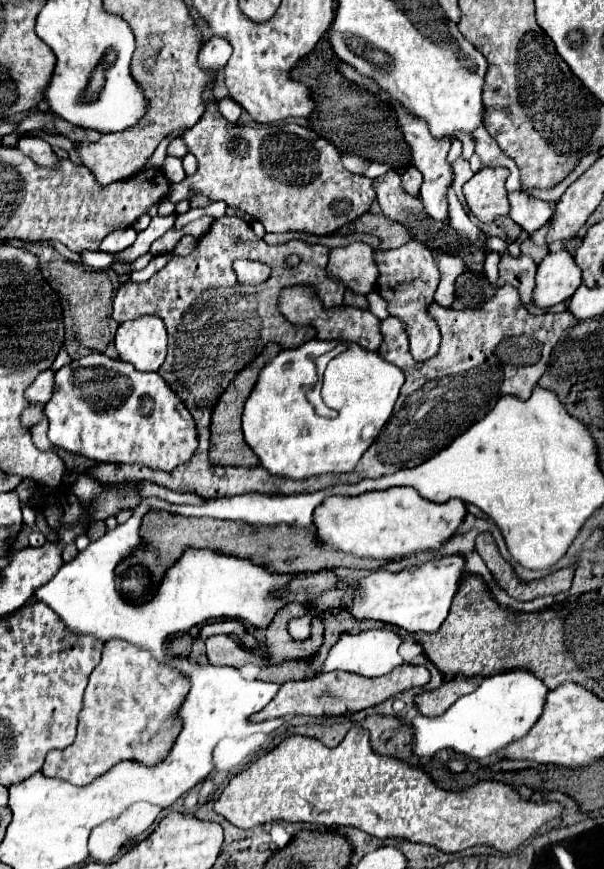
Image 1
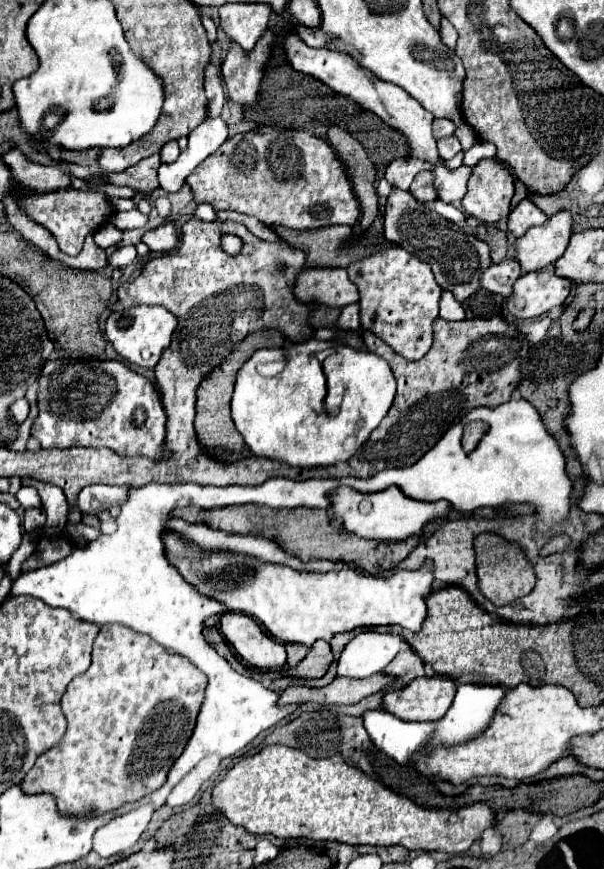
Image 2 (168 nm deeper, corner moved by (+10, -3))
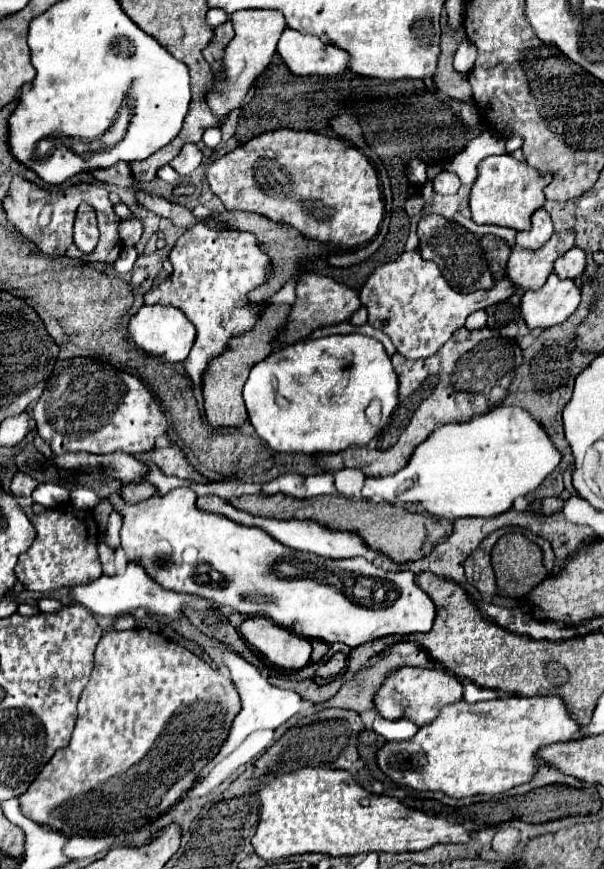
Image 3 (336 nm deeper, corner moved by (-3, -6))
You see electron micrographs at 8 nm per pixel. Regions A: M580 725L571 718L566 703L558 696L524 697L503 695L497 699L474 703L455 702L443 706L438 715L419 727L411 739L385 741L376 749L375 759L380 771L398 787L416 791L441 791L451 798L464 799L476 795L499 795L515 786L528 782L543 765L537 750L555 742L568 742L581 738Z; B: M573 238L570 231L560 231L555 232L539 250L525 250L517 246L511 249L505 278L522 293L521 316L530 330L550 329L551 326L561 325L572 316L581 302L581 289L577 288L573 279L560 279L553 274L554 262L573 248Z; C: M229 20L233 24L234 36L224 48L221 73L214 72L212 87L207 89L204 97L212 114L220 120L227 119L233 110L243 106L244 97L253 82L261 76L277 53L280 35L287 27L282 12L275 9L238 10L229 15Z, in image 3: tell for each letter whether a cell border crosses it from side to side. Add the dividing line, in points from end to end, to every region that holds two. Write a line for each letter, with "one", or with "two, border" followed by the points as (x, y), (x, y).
A: one
B: two, border (552, 274), (536, 289), (527, 289), (522, 293)
C: one

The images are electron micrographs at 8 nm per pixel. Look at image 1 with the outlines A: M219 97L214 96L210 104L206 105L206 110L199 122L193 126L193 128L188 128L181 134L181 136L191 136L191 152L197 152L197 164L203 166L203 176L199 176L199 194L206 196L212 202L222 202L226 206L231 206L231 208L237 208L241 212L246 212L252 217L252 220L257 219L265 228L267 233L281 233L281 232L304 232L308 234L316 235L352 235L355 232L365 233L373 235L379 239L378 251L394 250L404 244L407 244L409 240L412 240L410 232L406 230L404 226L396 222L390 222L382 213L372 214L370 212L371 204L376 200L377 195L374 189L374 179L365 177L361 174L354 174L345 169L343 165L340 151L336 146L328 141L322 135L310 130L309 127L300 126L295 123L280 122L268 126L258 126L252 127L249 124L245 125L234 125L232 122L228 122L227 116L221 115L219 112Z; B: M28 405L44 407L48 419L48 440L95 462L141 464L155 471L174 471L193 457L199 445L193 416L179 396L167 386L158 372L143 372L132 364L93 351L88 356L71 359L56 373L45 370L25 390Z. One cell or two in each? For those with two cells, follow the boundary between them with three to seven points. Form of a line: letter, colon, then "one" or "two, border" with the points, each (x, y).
A: two, border (369, 212), (363, 212), (334, 233)
B: two, border (54, 373), (53, 390), (44, 406)

